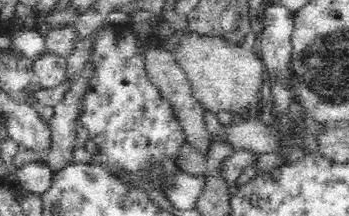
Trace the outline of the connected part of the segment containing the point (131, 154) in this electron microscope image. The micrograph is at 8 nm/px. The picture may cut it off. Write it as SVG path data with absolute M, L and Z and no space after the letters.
M107 26L97 38L94 50L98 75L85 94L79 119L89 130L89 145L99 145L98 161L116 174L115 167L119 166L140 176L140 167L148 159L158 159L162 155L175 157L180 143L186 138L185 133L170 105L148 82L145 58L136 56L130 28Z

